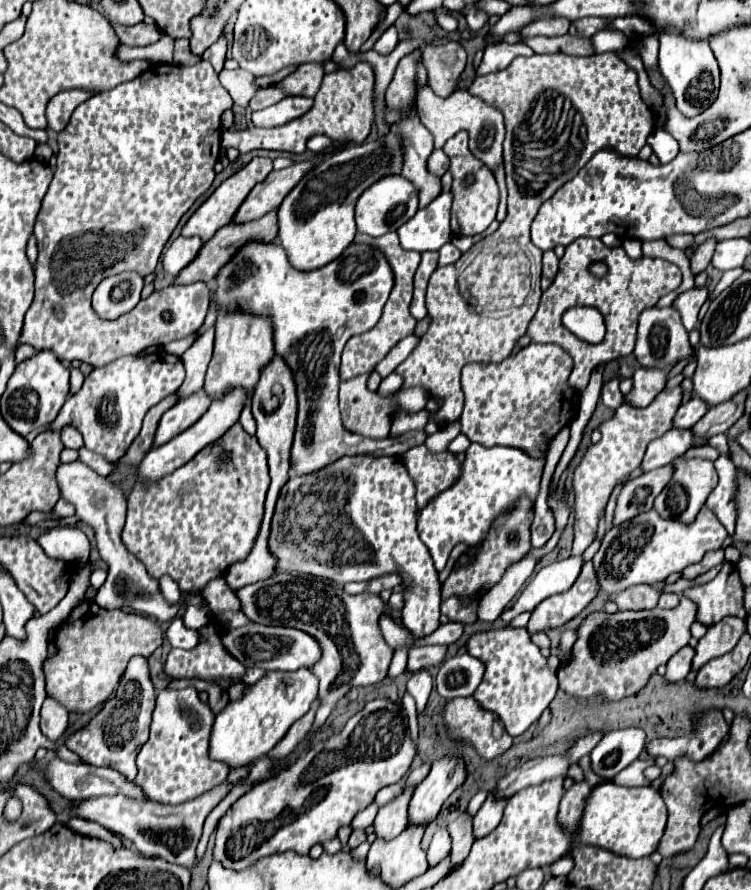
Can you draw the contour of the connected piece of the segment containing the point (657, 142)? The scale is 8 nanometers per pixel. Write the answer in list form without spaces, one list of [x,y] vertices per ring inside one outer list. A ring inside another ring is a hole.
[[[655,130],[651,134],[651,138],[647,138],[647,142],[649,142],[651,150],[657,154],[661,164],[667,164],[667,162],[671,162],[677,156],[679,146],[677,146],[675,138],[669,132],[665,132],[665,130]]]

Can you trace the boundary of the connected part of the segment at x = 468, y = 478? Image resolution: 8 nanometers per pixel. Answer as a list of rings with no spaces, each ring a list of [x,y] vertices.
[[[471,444],[465,452],[467,458],[463,462],[461,478],[455,486],[439,494],[431,504],[419,510],[417,530],[425,546],[429,548],[435,570],[441,574],[447,566],[449,554],[455,546],[467,544],[477,546],[489,532],[491,522],[501,514],[513,508],[515,500],[521,496],[529,496],[531,500],[539,494],[539,482],[545,466],[545,458],[529,458],[521,450],[495,446],[485,448],[481,444]]]

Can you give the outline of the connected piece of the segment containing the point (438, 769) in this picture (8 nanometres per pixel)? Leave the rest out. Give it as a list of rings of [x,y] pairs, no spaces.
[[[443,756],[439,758],[427,778],[415,788],[415,794],[409,804],[409,824],[419,824],[419,822],[431,822],[443,802],[465,782],[467,770],[465,762],[461,756]]]

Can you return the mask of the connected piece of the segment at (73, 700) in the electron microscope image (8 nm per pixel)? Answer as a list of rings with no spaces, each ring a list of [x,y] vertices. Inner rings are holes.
[[[85,600],[57,628],[57,644],[59,644],[59,652],[53,658],[45,660],[45,664],[43,664],[47,692],[49,692],[49,696],[57,698],[69,712],[89,712],[113,694],[113,690],[119,682],[119,676],[123,674],[123,670],[127,668],[127,664],[133,656],[149,658],[163,644],[163,630],[155,620],[141,616],[141,614],[133,614],[133,612],[107,610],[107,616],[105,616],[105,612],[101,612],[101,608],[95,602],[89,604]]]

